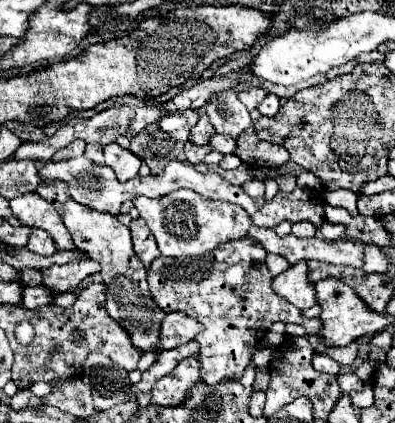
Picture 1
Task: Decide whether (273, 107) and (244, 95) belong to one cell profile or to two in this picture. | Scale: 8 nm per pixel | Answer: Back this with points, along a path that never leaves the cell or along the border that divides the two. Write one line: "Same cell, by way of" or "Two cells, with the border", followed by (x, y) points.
Two cells, with the border (257, 108), (257, 106), (265, 99), (265, 96), (267, 96), (268, 93)

